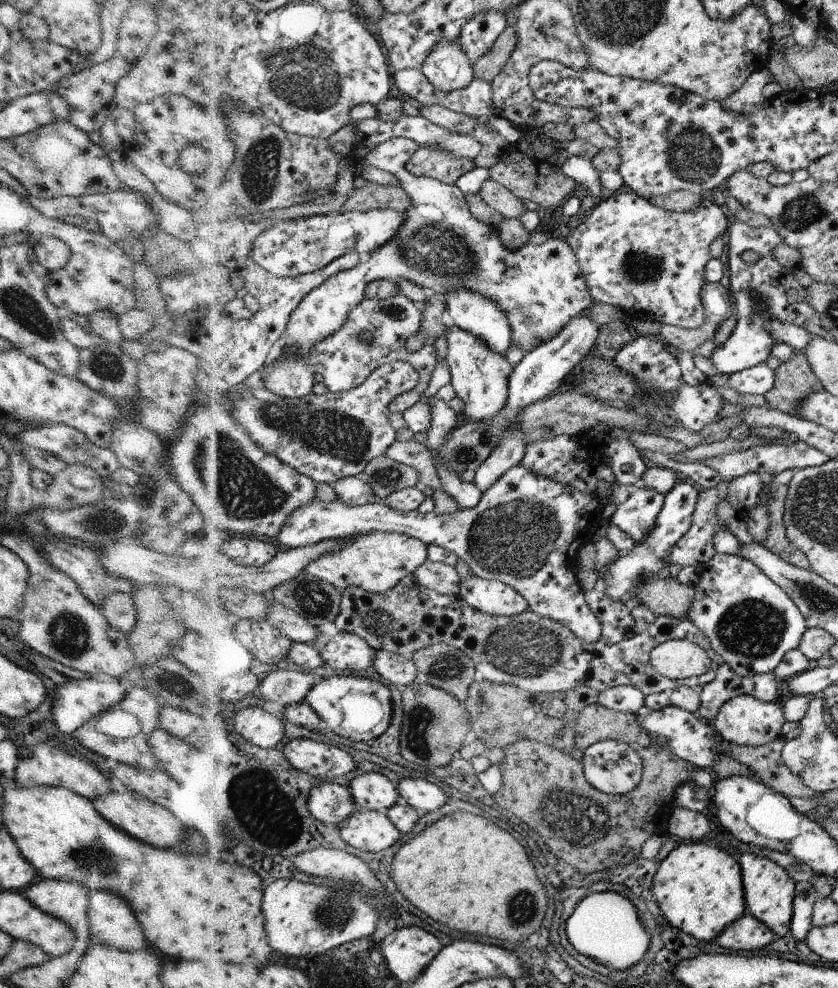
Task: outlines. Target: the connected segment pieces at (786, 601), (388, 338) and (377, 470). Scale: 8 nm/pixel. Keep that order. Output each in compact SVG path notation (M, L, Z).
M716 553L699 567L699 576L687 619L710 640L712 650L723 658L724 664L738 674L752 676L774 672L786 655L799 647L808 630L807 620L782 588L754 563L737 555Z
M398 294L390 299L366 298L348 318L346 325L329 337L321 341L311 350L309 358L317 373L324 377L324 384L336 393L352 391L364 385L375 374L376 370L397 361L411 363L421 375L419 386L403 392L391 403L391 413L404 413L411 410L424 398L433 380L438 363L438 348L433 340L427 341L418 352L410 352L408 342L410 338L420 332L425 318L424 306L412 302L408 296Z
M389 455L373 461L362 476L375 487L380 500L388 499L396 492L416 487L422 480L415 467L397 462Z

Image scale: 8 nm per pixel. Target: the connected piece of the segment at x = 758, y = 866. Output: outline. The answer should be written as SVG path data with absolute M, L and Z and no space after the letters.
M744 853L740 856L740 863L743 872L744 891L746 892L747 912L766 923L776 938L786 936L788 932L791 932L795 881L788 876L784 868L765 857Z

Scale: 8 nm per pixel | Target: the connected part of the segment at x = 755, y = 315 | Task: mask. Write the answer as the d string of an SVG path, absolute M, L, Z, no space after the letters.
M731 218L725 241L728 243L730 291L736 304L736 328L728 341L714 350L710 359L716 372L732 375L769 360L776 344L767 330L770 322L804 327L806 322L816 321L816 314L806 301L806 288L800 286L795 274L784 269L775 258L774 250L783 244L778 231L773 227L752 228Z

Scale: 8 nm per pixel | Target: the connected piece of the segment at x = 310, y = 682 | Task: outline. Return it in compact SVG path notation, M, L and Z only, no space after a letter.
M283 670L271 672L262 682L260 690L267 700L278 702L285 711L288 706L307 701L307 696L318 684L314 674L306 674L302 670Z

